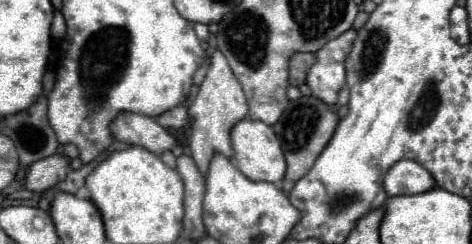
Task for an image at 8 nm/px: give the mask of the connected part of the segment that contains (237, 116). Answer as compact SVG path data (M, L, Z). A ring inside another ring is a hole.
M218 48L210 54L210 66L208 66L206 78L200 84L198 96L188 106L188 114L190 114L190 120L192 120L190 140L188 140L190 154L196 162L196 166L200 168L200 172L206 174L210 158L214 154L224 154L228 158L232 156L230 130L238 120L246 118L246 114L248 114L248 102L246 102L246 96L242 92L242 86L236 80L236 76L232 74L232 68L230 68L228 60L224 58L224 54Z

